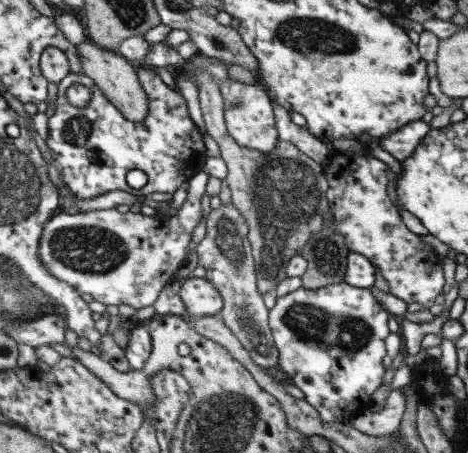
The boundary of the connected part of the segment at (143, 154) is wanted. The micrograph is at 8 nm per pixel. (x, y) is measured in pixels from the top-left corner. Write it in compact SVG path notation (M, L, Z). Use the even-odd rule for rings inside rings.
M137 66L136 75L148 97L148 114L143 123L134 123L124 119L124 116L109 104L105 95L94 85L94 82L82 72L69 72L57 84L55 106L47 121L47 138L45 145L53 165L57 168L59 177L63 178L65 188L78 200L93 199L97 196L112 192L122 191L136 197L149 196L154 192L173 194L179 186L201 171L205 161L205 148L202 134L193 124L187 106L180 93L171 89L159 79L158 72L149 66ZM74 82L86 86L90 92L89 105L77 108L67 104L65 91ZM129 170L140 170L147 177L147 182L135 190L125 183L125 174Z

